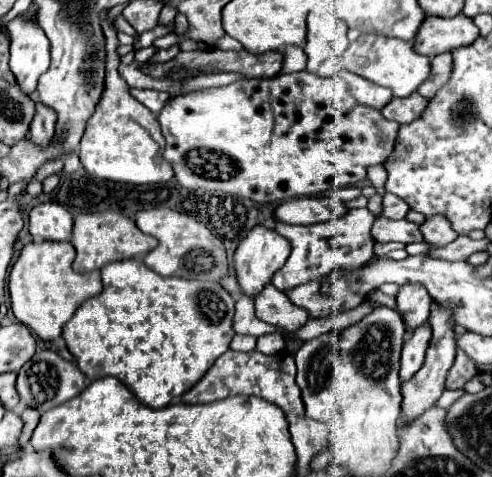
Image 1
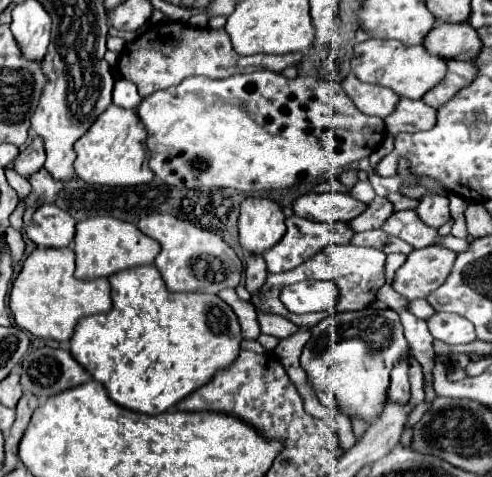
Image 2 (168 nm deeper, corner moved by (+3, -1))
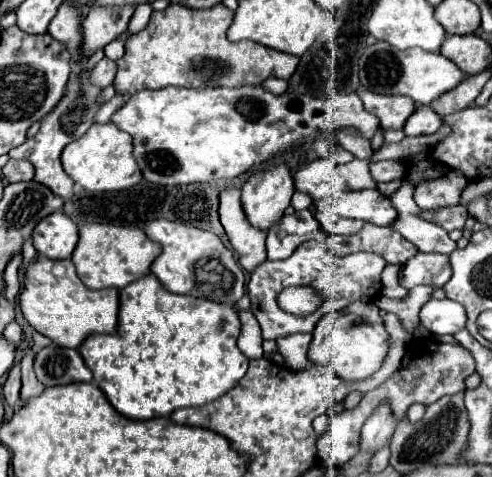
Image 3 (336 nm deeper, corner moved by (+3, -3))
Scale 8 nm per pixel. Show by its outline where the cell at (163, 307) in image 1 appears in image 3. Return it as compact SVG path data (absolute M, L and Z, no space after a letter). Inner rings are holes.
M147 274L119 290L117 330L111 334L89 334L79 346L79 352L87 368L93 372L95 384L117 412L133 420L149 420L169 416L177 408L203 406L219 398L223 390L231 390L245 376L249 366L249 358L237 348L239 330L239 316L233 306L171 294L163 288L159 278Z

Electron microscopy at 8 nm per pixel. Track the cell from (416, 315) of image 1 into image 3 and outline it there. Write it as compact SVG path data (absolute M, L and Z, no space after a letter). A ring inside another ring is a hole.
M417 252L411 260L407 260L407 264L401 266L399 284L407 290L419 284L443 288L449 282L451 274L453 272L449 264L449 256Z

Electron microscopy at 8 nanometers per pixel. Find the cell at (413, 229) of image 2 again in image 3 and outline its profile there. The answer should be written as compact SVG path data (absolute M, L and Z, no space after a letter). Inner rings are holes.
M403 180L401 188L391 196L391 204L397 210L397 218L389 226L415 244L419 252L451 254L457 248L447 230L421 218L421 208L413 202L413 186L407 180Z

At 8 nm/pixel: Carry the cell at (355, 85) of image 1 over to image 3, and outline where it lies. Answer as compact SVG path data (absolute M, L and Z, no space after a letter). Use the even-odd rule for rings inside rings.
M359 88L357 96L363 100L363 106L381 120L381 128L401 130L409 114L415 110L415 102L407 100L407 96L375 94L365 88Z

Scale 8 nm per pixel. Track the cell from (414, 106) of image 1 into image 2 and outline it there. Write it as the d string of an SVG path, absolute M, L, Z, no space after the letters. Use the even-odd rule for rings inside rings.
M401 98L395 112L385 118L385 126L389 134L431 130L435 122L437 122L435 108L427 106L423 100L407 100L407 98Z

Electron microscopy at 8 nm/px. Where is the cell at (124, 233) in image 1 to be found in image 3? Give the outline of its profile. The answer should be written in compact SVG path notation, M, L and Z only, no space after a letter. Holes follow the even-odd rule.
M84 224L78 228L78 242L73 252L73 264L77 276L87 288L123 288L133 280L149 274L153 260L159 256L161 246L145 236L139 228L116 224Z

